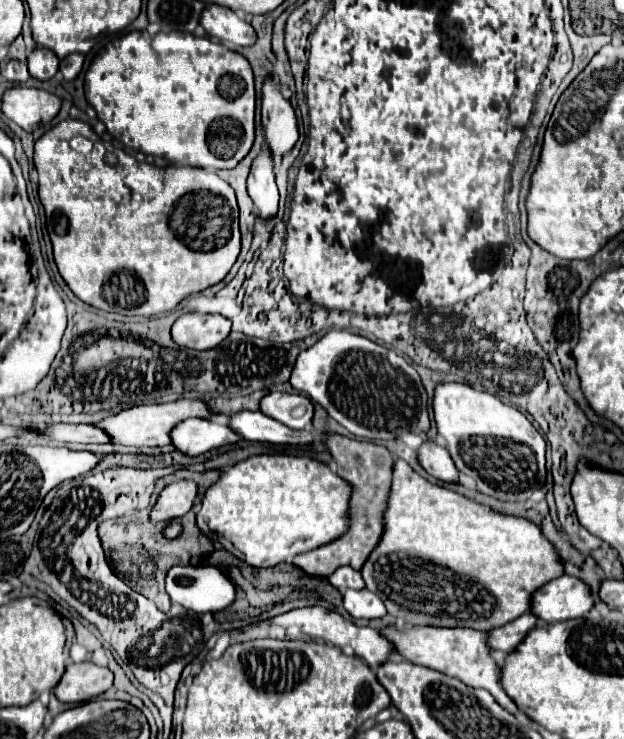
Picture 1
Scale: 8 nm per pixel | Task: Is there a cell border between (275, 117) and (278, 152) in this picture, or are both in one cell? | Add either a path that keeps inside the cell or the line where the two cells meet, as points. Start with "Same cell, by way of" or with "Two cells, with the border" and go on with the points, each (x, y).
Same cell, by way of (276, 135)

